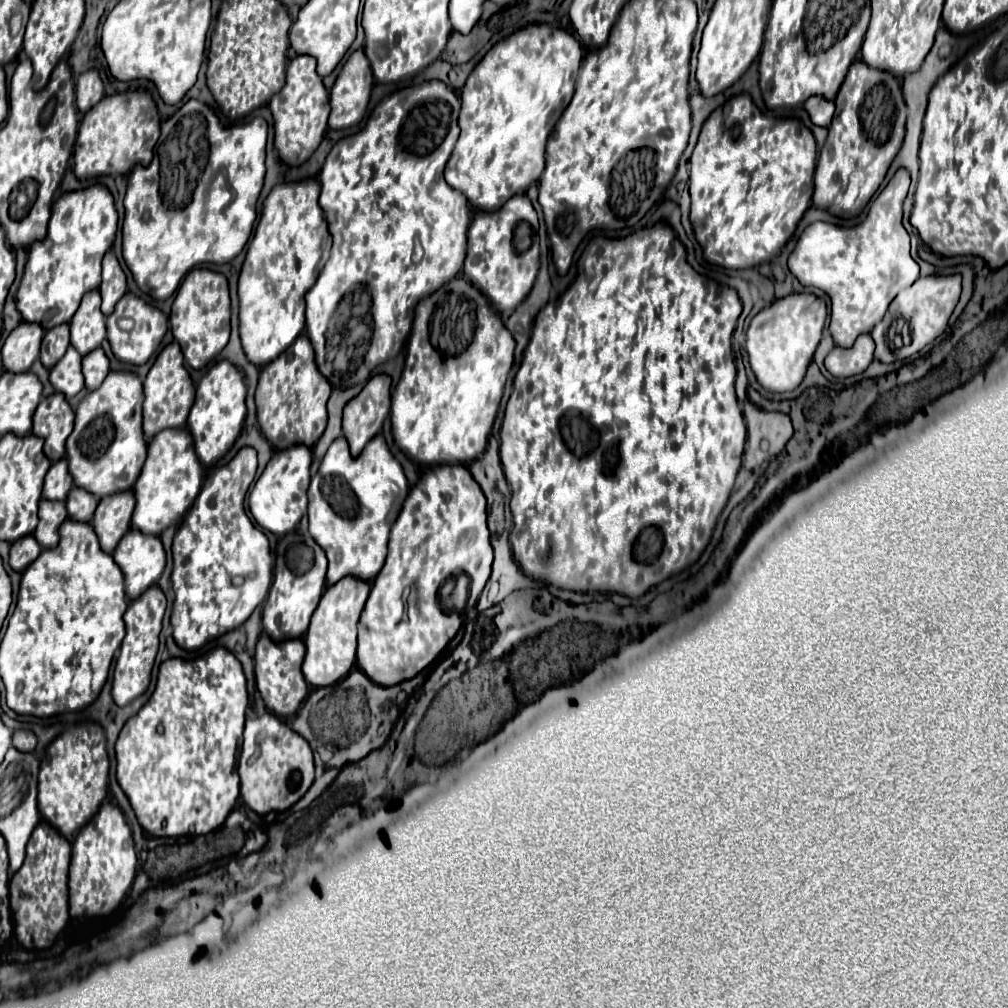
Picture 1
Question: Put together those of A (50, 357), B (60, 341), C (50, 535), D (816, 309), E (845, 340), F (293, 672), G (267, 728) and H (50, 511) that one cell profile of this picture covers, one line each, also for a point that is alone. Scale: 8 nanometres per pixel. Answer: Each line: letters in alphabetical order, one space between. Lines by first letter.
A B
C H
D
E
F
G

